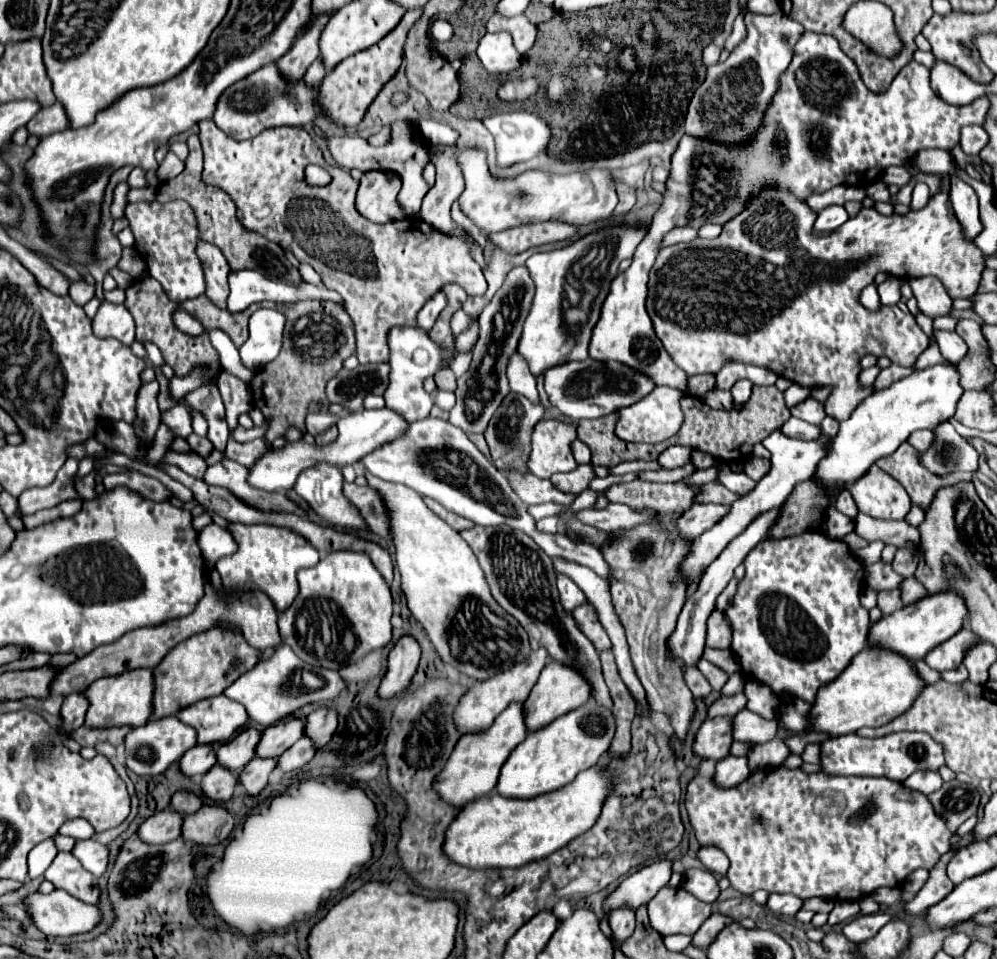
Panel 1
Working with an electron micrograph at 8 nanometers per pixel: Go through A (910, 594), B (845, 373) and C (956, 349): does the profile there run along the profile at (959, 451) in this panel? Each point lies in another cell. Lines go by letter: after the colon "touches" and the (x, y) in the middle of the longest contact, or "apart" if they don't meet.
A: apart
B: apart
C: apart

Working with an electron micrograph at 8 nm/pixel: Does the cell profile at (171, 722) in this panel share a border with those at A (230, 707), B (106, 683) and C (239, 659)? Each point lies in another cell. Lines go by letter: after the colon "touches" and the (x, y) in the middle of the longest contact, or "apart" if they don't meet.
A: touches (189, 725)
B: touches (140, 725)
C: touches (163, 716)

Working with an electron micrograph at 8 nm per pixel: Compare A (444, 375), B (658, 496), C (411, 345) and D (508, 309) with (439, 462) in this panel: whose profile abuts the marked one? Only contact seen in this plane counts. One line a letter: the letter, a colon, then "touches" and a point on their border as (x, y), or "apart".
A: apart
B: touches (605, 562)
C: touches (420, 419)
D: touches (461, 429)

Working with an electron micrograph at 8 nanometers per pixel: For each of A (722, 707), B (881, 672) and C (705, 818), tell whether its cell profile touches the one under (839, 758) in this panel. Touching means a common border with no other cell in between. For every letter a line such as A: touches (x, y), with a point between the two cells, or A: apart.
A: apart
B: touches (843, 734)
C: touches (863, 775)

